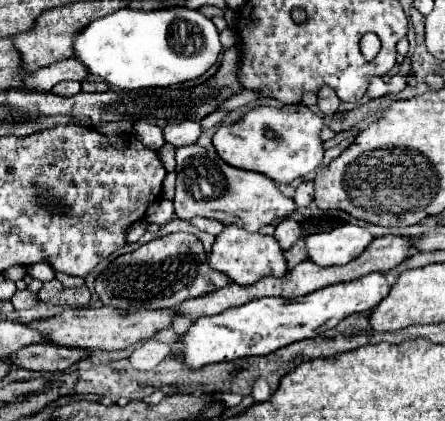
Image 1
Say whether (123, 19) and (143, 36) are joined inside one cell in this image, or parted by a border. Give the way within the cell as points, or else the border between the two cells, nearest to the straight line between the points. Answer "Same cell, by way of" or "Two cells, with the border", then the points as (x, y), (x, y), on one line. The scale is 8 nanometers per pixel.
Same cell, by way of (143, 35)

